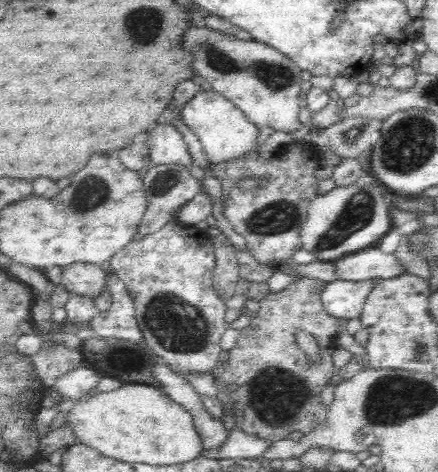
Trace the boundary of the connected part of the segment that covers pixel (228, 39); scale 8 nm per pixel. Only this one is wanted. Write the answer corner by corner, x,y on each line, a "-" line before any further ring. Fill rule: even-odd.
197,26
184,35
182,44
196,55
192,65
195,75
211,84
211,91
233,102
259,130
271,127
276,132
291,134
301,127
302,71
288,57
264,43
237,40
231,34

